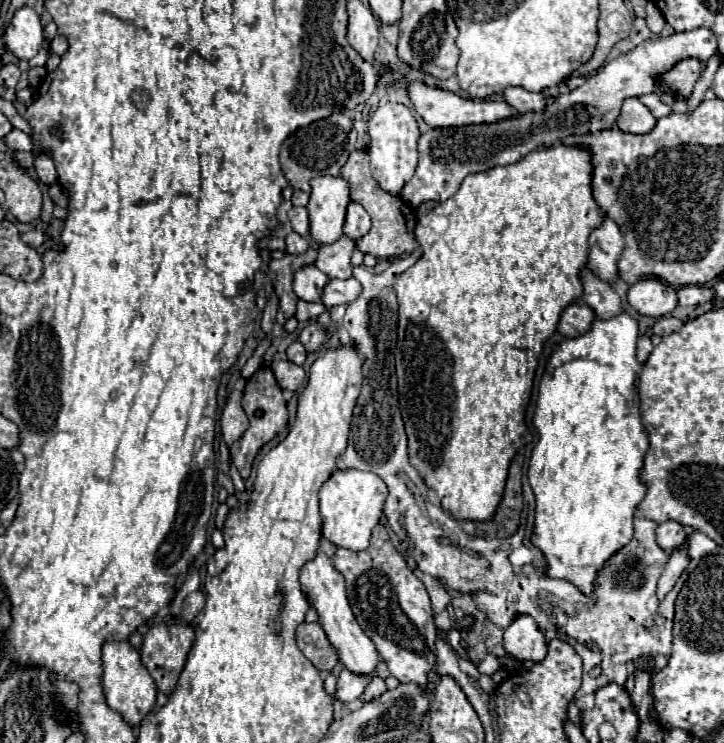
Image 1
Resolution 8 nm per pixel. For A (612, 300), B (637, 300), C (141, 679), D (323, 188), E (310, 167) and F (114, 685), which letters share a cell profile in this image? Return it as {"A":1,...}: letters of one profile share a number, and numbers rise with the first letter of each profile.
{"A":1,"B":2,"C":3,"D":4,"E":5,"F":3}

